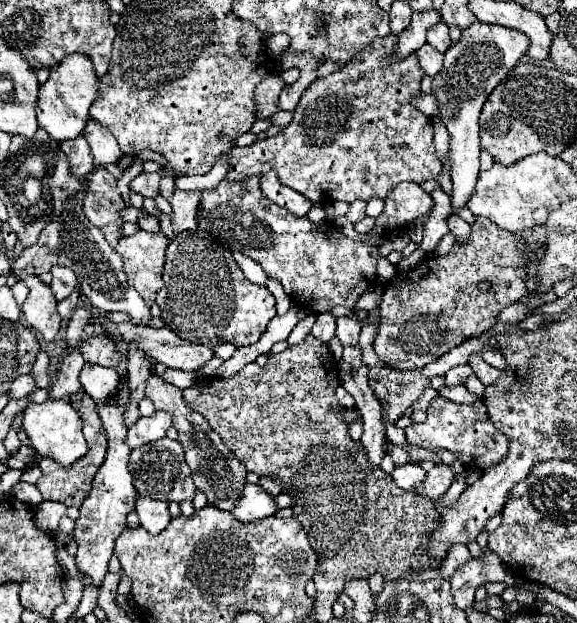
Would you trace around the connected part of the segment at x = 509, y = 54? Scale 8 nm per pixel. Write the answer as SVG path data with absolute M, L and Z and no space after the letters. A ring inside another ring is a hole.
M475 21L473 27L461 33L459 43L445 51L445 63L441 69L443 87L439 89L439 73L433 77L435 97L439 101L441 119L449 131L449 159L451 159L451 181L453 181L453 207L463 207L473 193L479 175L479 113L491 91L509 75L517 61L527 53L529 39L525 33Z

